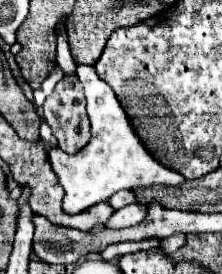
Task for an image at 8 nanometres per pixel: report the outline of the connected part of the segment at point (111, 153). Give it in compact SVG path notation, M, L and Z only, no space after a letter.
M79 65L77 77L83 83L85 99L87 99L87 115L91 119L91 141L85 145L89 149L89 201L85 197L73 197L73 213L81 213L85 205L97 205L101 201L111 199L119 189L135 189L135 187L151 187L165 185L177 187L185 179L171 169L165 169L159 161L155 161L147 149L137 141L133 129L129 129L129 119L121 109L113 89L97 75L95 67Z

